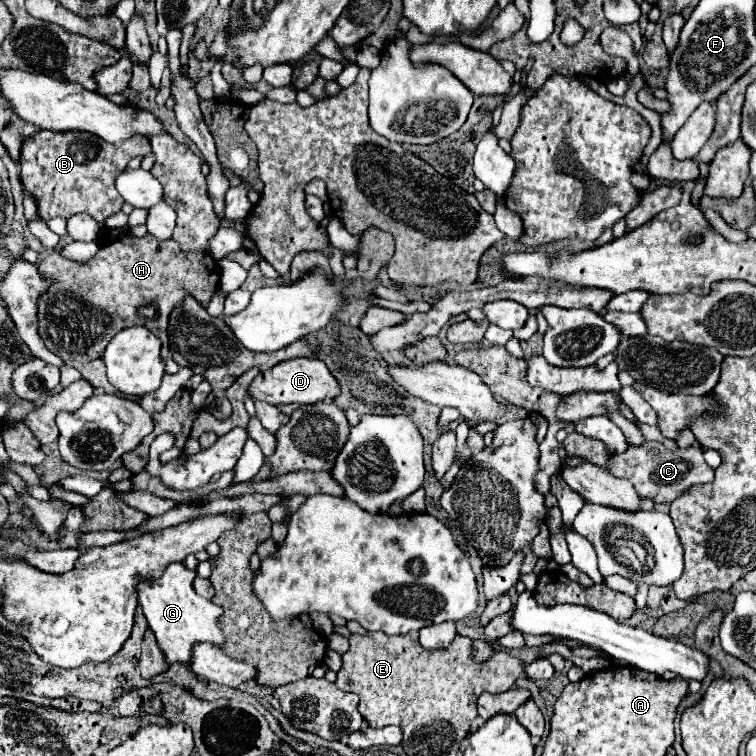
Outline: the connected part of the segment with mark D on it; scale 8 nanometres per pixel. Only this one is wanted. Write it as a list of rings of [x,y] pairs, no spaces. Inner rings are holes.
[[[293,358],[275,364],[271,370],[261,372],[249,386],[249,394],[257,400],[265,400],[269,404],[315,404],[321,400],[333,400],[341,392],[339,382],[327,368],[327,364],[319,358]]]

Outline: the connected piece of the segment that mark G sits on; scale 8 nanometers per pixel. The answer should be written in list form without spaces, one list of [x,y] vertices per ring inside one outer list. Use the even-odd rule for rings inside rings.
[[[171,562],[159,578],[137,582],[139,604],[143,608],[149,628],[153,630],[157,644],[161,646],[165,660],[169,664],[173,664],[173,662],[189,664],[191,646],[195,642],[211,642],[215,646],[225,642],[223,634],[217,626],[217,618],[221,616],[223,608],[195,592],[195,588],[193,588],[195,576],[197,576],[197,572],[189,570],[183,562]]]

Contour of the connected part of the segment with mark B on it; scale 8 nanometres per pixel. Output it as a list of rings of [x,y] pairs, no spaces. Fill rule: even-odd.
[[[37,132],[21,146],[21,182],[37,198],[39,214],[49,220],[55,216],[69,218],[85,212],[97,222],[117,214],[125,200],[115,188],[115,178],[125,170],[133,156],[151,154],[149,138],[135,136],[127,144],[113,146],[87,132]]]

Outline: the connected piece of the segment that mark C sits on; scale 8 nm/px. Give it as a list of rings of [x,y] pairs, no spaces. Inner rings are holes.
[[[695,440],[689,448],[677,450],[665,448],[661,442],[643,442],[641,446],[629,446],[625,452],[613,454],[613,458],[609,460],[609,472],[619,478],[627,478],[639,496],[649,498],[655,504],[669,504],[691,484],[703,484],[703,480],[711,482],[715,478],[715,470],[705,462],[703,452],[705,448],[699,444],[699,440]]]

